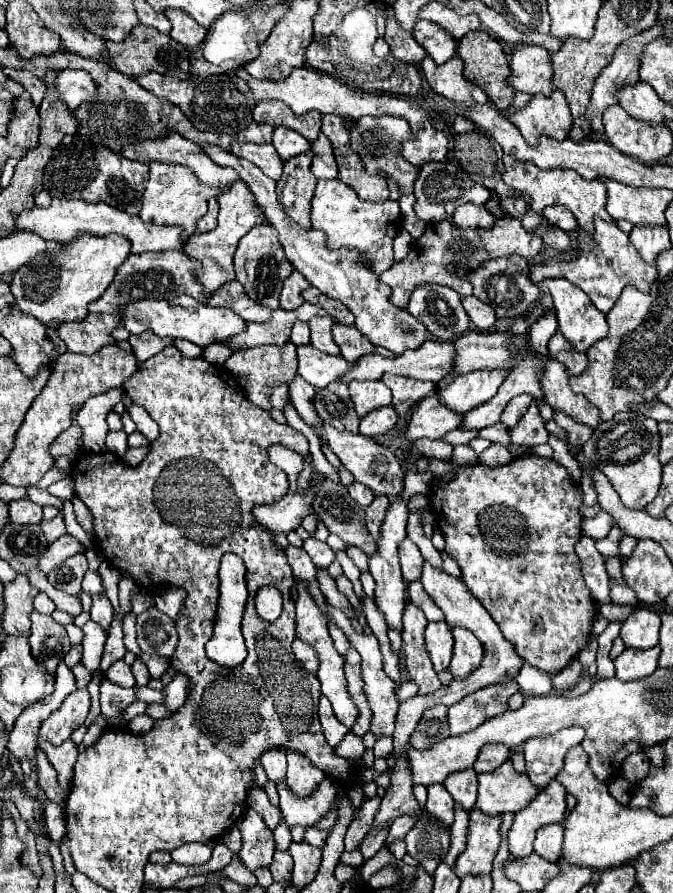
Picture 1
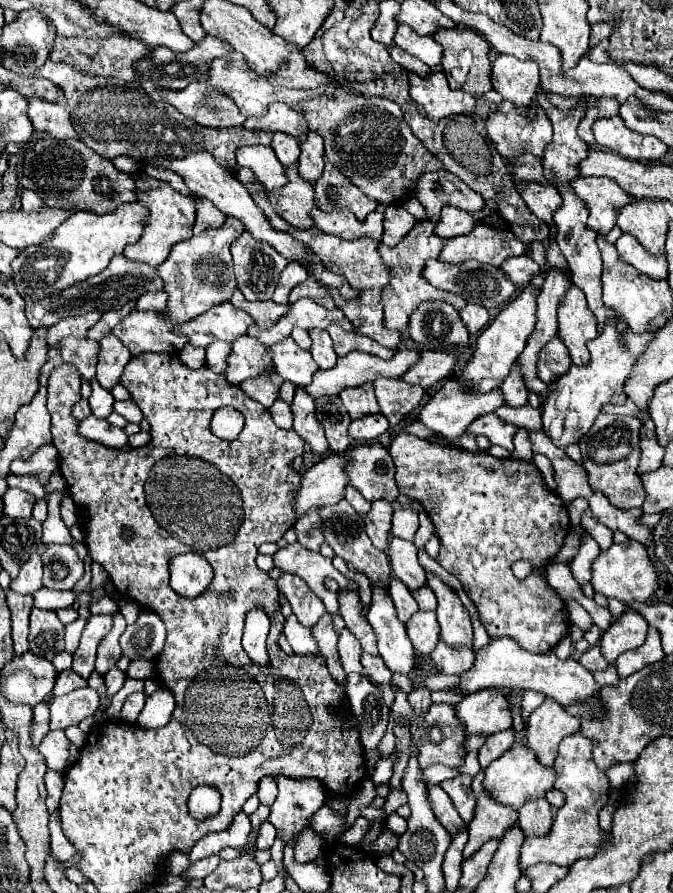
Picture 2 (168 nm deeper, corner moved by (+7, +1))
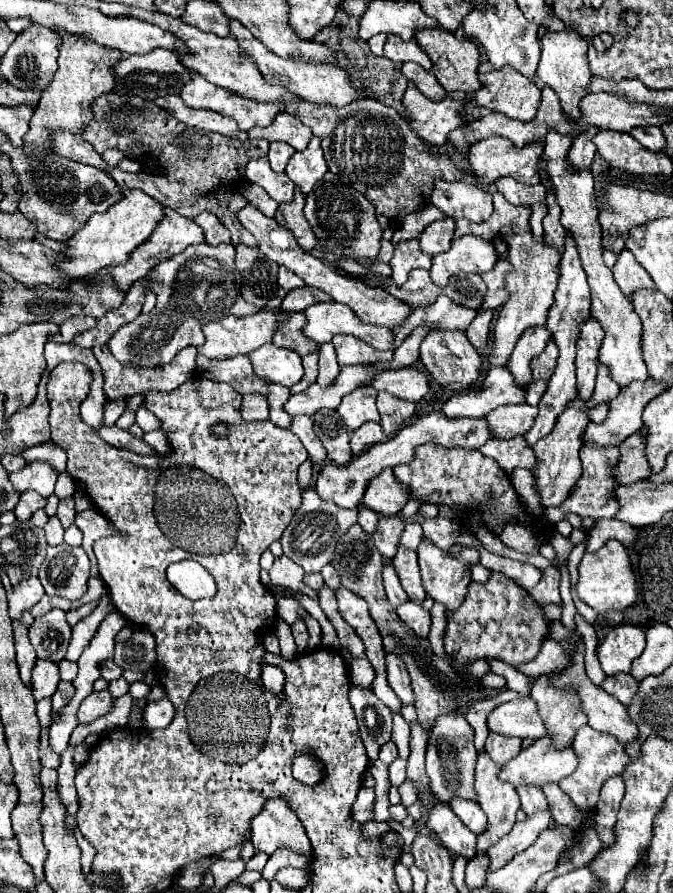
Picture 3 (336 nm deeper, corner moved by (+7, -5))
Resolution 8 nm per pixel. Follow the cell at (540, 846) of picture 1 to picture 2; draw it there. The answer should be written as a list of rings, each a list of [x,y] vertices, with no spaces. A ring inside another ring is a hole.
[[[544,797],[534,799],[534,801],[526,801],[526,805],[522,805],[522,809],[518,809],[518,813],[520,813],[518,825],[522,827],[526,837],[544,835],[552,825],[550,803]]]

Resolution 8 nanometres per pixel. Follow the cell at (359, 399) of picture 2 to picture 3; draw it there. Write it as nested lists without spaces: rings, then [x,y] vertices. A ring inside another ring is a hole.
[[[360,387],[358,391],[346,395],[338,405],[338,413],[350,429],[358,429],[366,421],[380,421],[374,387]]]

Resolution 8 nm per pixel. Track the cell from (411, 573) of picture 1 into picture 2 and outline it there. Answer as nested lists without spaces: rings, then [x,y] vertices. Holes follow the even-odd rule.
[[[392,537],[388,545],[388,557],[394,577],[404,581],[412,591],[426,583],[426,571],[418,563],[418,547],[414,543]]]

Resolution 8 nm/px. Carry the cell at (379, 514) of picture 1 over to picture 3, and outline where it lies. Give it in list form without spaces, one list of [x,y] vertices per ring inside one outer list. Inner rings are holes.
[[[398,515],[382,517],[378,521],[378,529],[372,533],[372,539],[374,539],[374,545],[378,547],[378,551],[386,559],[392,559],[392,555],[396,553],[398,537],[400,537],[402,529],[404,529],[404,521]]]

